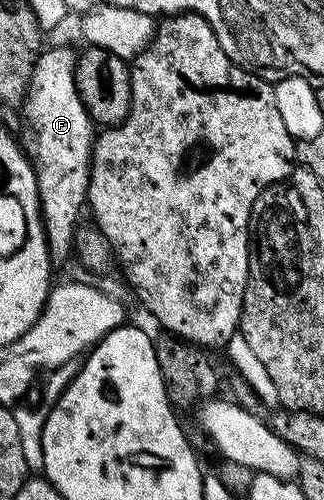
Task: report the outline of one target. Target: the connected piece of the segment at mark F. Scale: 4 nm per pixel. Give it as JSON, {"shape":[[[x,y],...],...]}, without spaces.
{"shape":[[[44,47],[35,59],[33,74],[29,78],[27,95],[23,98],[21,111],[27,119],[27,128],[31,131],[31,141],[25,144],[29,153],[31,167],[35,170],[35,181],[39,191],[39,213],[43,216],[43,229],[47,235],[47,248],[51,251],[52,261],[72,259],[77,235],[79,211],[84,211],[87,203],[87,187],[91,173],[91,145],[97,135],[93,121],[78,96],[74,84],[76,53],[67,48]]]}

